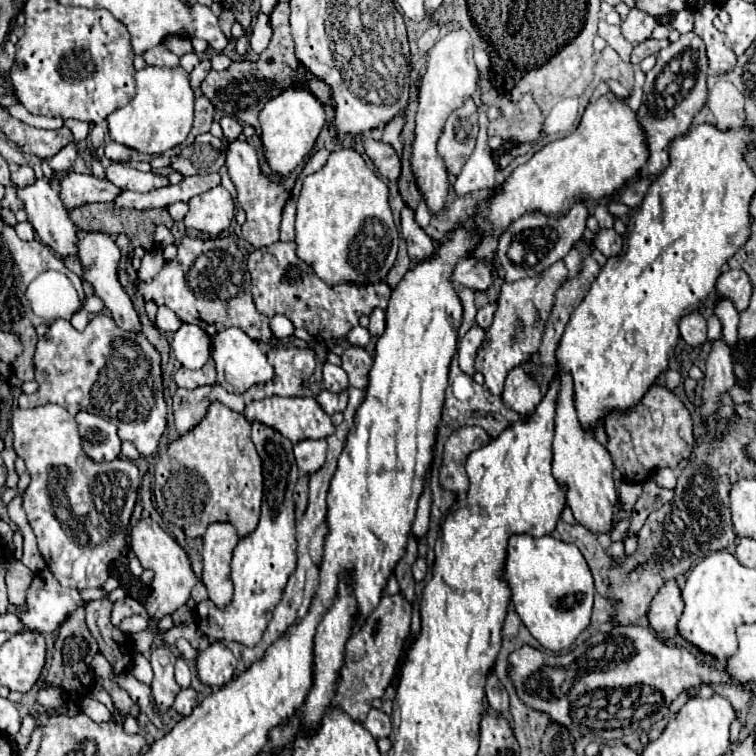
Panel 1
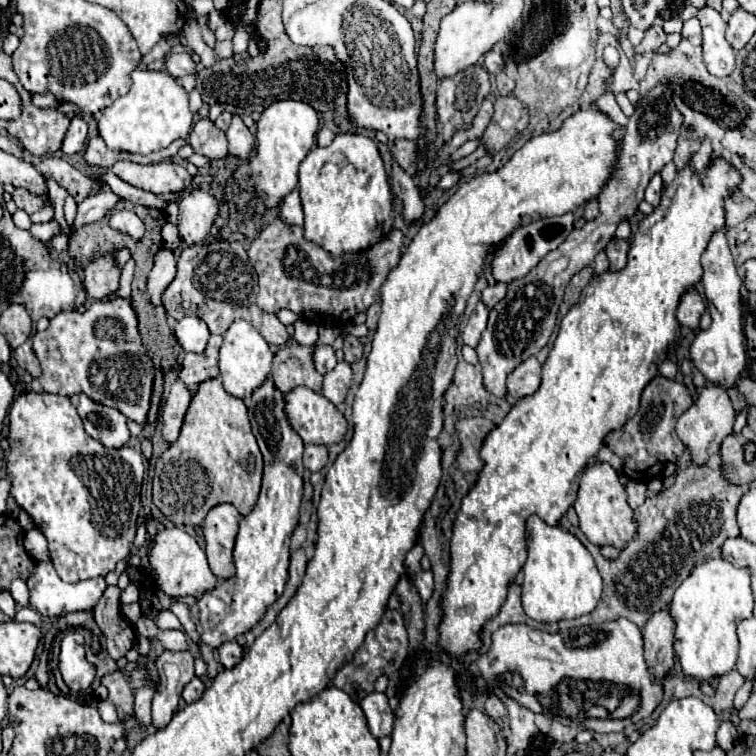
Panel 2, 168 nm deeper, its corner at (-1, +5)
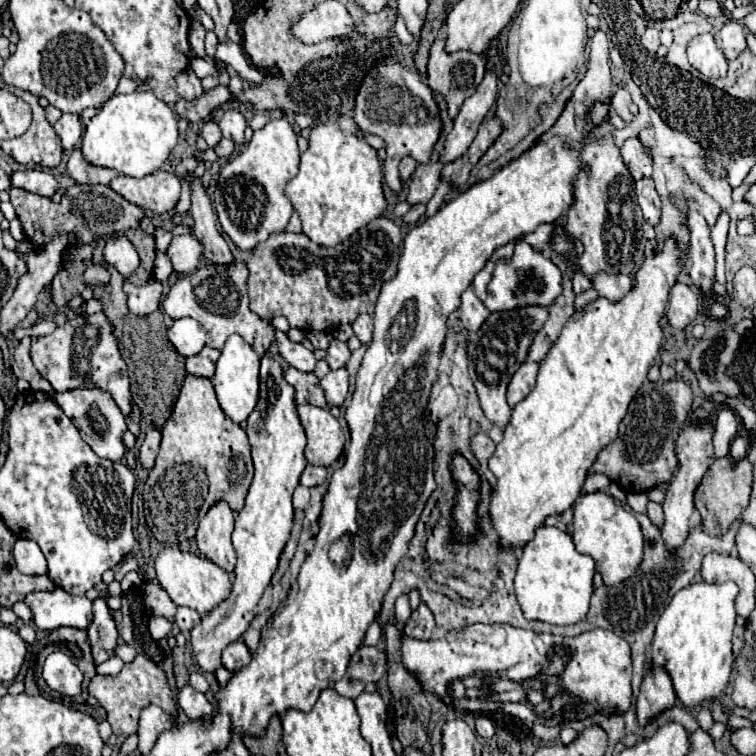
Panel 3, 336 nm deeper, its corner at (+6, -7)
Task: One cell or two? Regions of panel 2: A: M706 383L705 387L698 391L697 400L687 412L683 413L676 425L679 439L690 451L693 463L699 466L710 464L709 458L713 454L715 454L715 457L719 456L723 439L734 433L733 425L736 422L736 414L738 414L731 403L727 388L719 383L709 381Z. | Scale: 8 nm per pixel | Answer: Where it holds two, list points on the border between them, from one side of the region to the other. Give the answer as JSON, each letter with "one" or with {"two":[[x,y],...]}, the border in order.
{"A":"one"}

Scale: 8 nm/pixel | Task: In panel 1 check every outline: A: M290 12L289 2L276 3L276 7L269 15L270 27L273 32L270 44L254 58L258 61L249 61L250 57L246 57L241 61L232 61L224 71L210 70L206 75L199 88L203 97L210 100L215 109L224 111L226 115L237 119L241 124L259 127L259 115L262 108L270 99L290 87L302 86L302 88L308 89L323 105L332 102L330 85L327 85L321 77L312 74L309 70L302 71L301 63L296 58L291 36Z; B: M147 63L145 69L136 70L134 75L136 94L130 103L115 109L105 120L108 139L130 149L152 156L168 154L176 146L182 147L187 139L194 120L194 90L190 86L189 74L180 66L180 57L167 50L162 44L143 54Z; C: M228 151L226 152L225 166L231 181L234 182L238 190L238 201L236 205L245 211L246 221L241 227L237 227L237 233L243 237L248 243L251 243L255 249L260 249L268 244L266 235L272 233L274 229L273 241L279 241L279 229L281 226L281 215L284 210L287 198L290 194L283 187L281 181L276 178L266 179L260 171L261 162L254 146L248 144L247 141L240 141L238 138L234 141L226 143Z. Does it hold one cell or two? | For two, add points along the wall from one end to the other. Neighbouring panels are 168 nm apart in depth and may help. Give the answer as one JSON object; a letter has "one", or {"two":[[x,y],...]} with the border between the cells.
{"A":"one","B":{"two":[[147,66],[163,66],[179,66]]},"C":"one"}

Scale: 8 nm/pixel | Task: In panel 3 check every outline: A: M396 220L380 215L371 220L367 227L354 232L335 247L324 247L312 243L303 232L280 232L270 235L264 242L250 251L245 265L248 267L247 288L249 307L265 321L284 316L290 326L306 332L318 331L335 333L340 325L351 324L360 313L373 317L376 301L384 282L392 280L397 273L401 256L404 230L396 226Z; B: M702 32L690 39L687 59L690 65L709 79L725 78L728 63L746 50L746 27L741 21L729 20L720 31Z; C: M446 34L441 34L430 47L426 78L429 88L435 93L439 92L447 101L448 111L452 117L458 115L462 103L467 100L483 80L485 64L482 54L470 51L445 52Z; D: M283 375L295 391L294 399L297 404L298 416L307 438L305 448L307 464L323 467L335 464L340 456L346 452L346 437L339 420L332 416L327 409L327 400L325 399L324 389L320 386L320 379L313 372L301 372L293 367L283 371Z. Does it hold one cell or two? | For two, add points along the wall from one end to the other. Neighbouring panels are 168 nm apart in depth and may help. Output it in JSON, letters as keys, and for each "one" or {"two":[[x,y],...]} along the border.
{"A":"one","B":{"two":[[715,33],[718,46],[728,61]]},"C":"one","D":{"two":[[297,405],[310,403],[326,409]]}}

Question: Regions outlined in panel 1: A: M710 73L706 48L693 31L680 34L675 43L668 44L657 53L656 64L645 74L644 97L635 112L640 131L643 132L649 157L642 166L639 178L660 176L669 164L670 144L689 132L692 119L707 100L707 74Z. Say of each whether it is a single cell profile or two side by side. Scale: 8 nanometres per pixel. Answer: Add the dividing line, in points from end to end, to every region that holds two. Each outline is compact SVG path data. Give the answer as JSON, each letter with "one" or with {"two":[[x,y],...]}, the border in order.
{"A":"one"}

